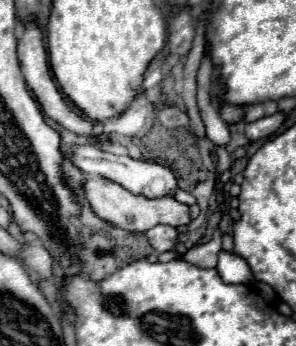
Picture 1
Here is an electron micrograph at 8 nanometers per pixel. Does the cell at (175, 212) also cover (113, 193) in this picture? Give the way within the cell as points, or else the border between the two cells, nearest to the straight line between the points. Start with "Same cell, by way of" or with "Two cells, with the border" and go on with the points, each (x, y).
Same cell, by way of (142, 211)

